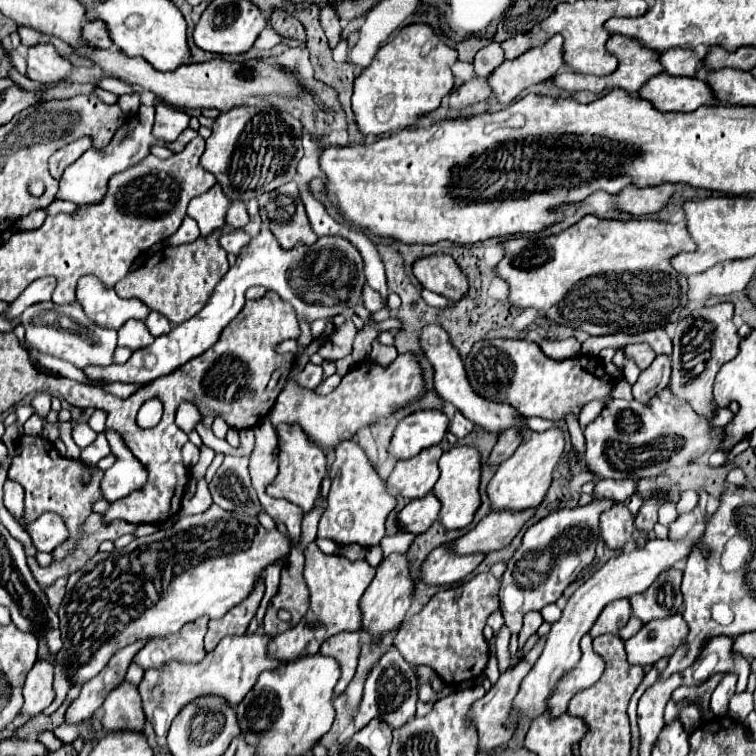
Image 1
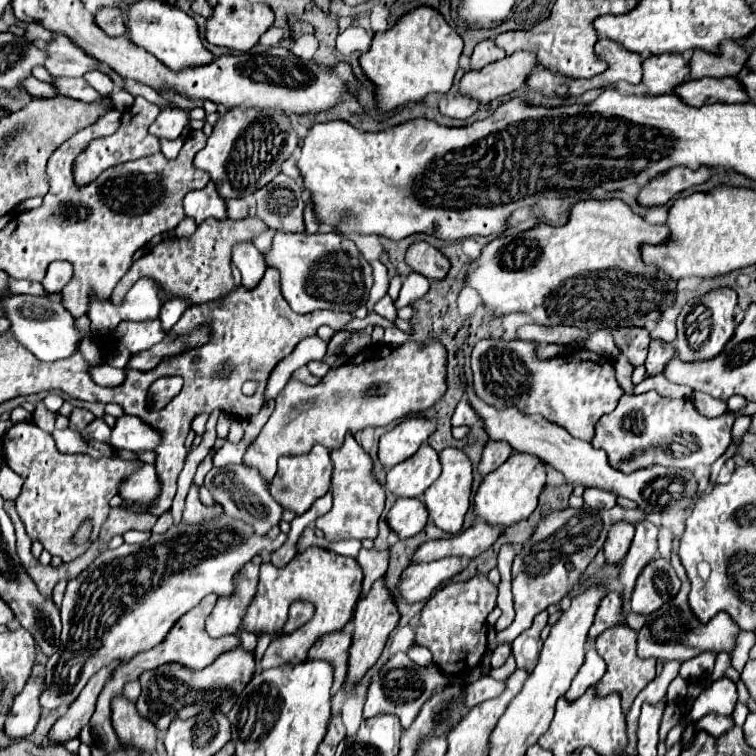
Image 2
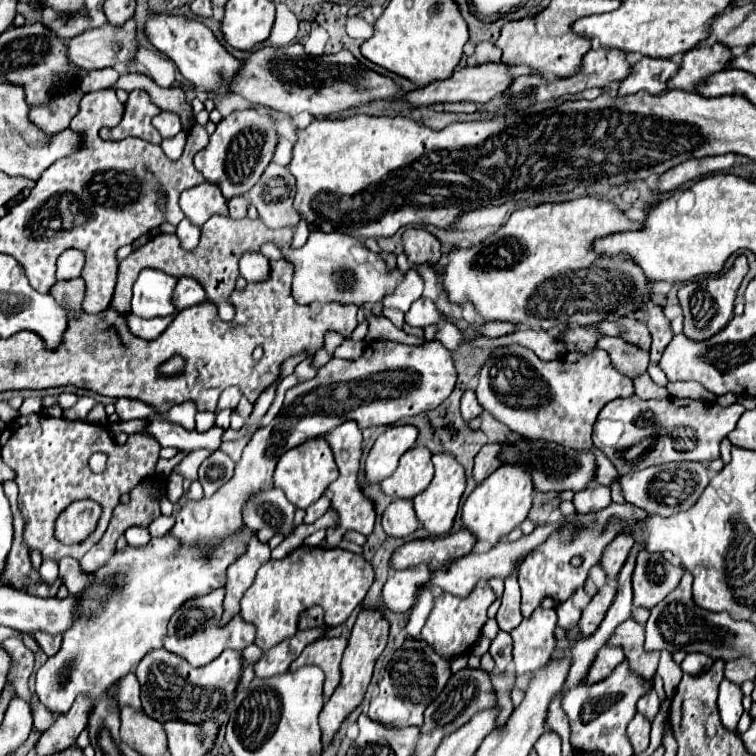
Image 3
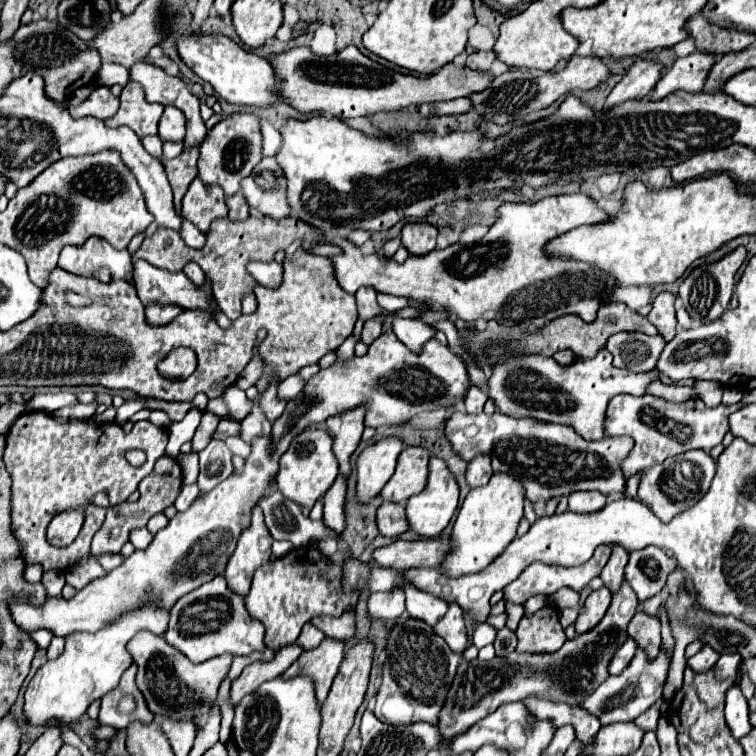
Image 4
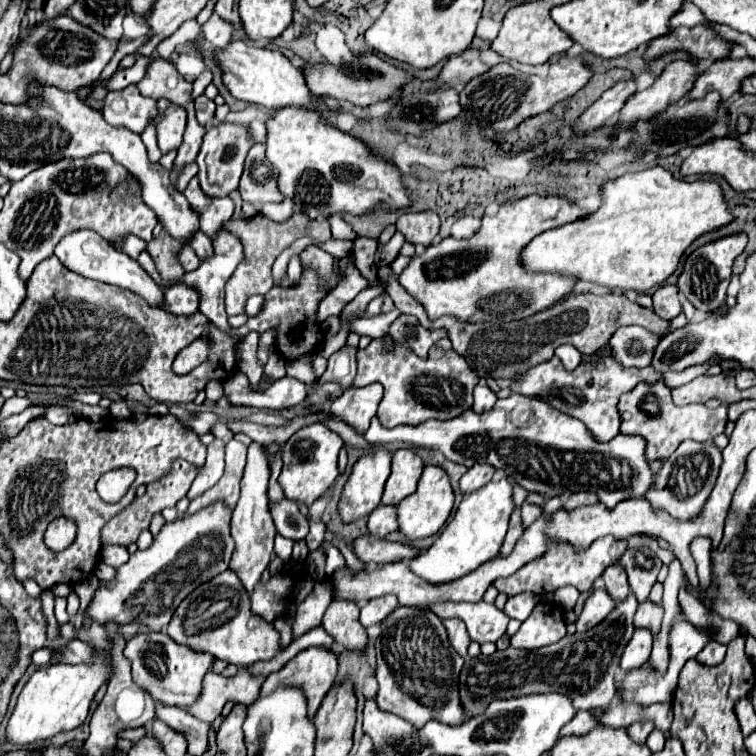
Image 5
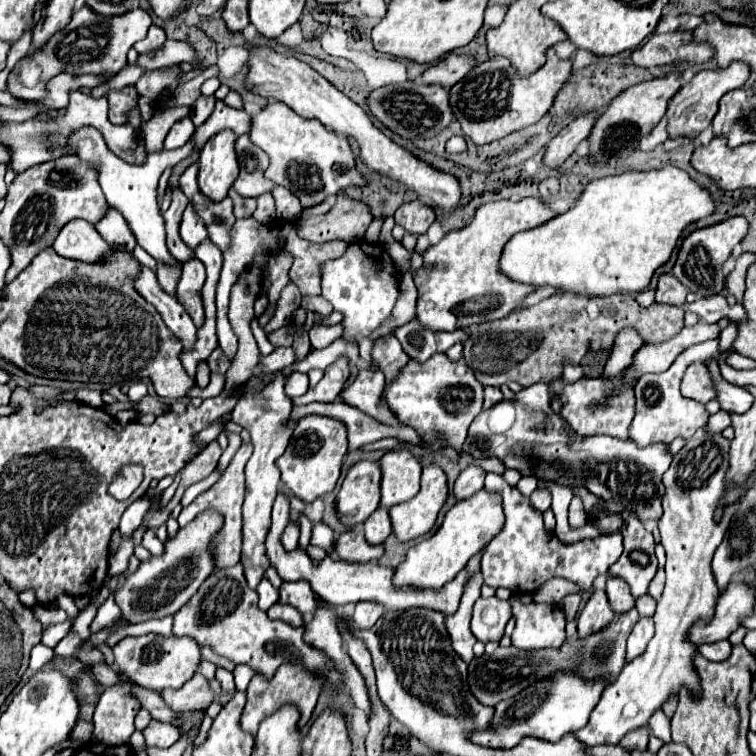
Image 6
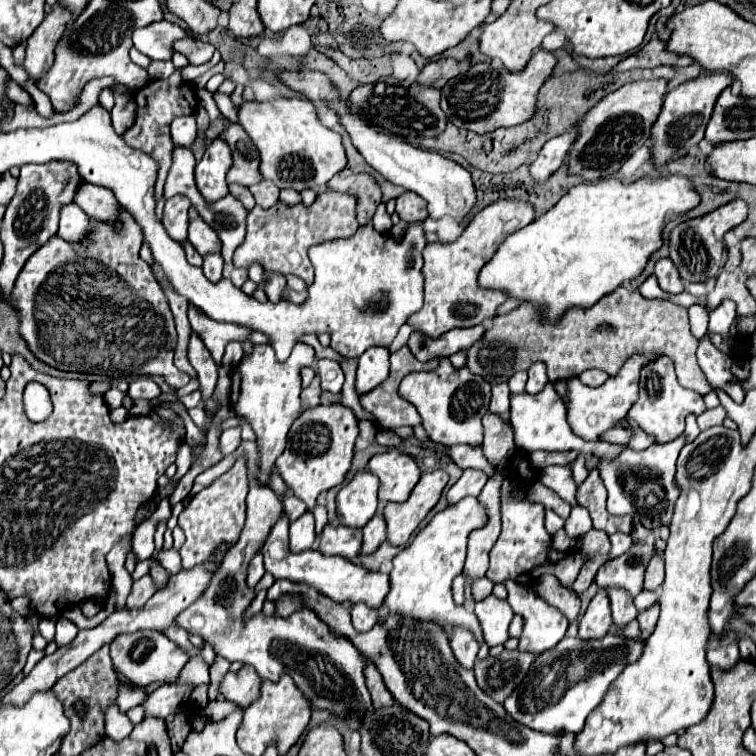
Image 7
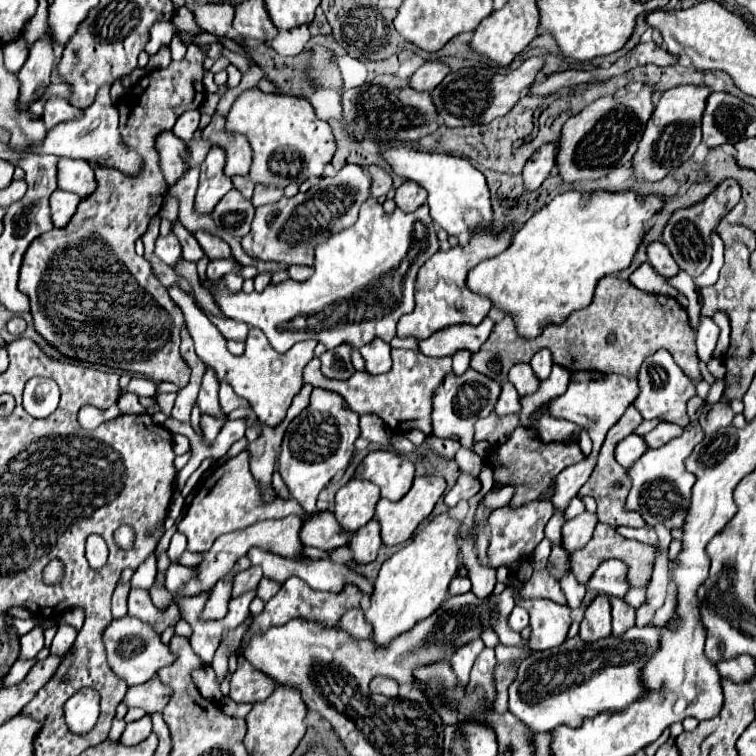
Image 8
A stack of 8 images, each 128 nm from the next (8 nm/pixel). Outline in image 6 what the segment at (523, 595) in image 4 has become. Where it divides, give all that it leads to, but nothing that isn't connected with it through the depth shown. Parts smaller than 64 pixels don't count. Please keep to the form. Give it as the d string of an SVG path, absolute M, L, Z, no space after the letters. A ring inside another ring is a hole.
M488 472L486 474L486 490L500 492L504 502L505 523L500 536L496 536L482 552L482 576L484 584L492 588L508 588L516 594L520 592L536 592L540 584L544 584L550 578L566 578L582 592L592 588L592 582L600 574L608 574L608 568L620 558L622 552L622 536L620 534L608 534L600 538L584 538L576 544L562 544L554 532L548 532L542 524L542 514L536 512L528 498L524 498L516 488L510 488L508 482Z

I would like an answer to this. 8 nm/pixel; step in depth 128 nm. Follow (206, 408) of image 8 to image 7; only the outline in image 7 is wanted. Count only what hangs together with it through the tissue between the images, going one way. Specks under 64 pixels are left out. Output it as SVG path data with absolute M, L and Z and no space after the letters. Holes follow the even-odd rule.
M192 332L190 342L188 342L188 360L198 374L202 400L208 400L212 396L216 380L218 380L218 368L216 368L214 360L210 358L210 352L206 350L206 346L202 344L202 340L198 338L196 332Z

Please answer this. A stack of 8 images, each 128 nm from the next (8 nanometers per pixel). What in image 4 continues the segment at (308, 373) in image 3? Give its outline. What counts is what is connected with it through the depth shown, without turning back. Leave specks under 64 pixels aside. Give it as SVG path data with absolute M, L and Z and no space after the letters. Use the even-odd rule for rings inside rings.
M294 374L294 376L288 376L280 386L278 386L278 396L284 398L284 400L292 400L300 394L300 390L304 388L304 380Z

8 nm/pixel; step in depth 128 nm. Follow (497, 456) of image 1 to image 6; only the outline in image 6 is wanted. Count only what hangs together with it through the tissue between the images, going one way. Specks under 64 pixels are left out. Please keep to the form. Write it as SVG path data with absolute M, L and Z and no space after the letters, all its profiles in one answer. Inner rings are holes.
M468 466L456 480L454 484L454 494L458 500L470 498L472 494L476 494L478 490L482 490L484 486L484 476L486 472L480 466Z

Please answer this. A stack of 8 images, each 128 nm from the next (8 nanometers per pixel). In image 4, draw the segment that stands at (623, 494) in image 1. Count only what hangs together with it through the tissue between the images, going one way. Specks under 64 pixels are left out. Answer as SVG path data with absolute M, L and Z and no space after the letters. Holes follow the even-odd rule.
M572 492L568 496L568 508L572 512L598 512L608 502L608 496L602 492Z

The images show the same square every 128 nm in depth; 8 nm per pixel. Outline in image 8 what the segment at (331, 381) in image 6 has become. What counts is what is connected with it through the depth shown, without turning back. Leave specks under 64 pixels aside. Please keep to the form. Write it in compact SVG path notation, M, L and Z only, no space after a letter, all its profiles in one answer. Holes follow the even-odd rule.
M346 344L324 352L320 356L322 374L326 378L332 378L332 380L348 380L354 372L352 362L350 362L350 352L352 352L352 348L346 346Z

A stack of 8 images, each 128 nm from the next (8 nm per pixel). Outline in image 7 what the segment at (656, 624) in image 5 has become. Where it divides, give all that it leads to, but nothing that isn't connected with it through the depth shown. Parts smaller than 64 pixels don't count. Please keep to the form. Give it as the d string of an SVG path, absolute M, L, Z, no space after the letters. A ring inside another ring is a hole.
M642 590L642 592L640 592L636 598L634 598L634 604L636 604L638 612L642 612L642 610L650 608L652 604L656 604L656 600L658 600L656 592L650 592L650 590Z

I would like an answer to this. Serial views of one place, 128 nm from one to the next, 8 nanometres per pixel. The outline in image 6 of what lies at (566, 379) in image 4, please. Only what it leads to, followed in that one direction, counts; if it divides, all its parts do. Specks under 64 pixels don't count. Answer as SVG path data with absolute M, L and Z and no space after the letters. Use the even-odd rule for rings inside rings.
M730 322L730 324L728 324L724 330L722 330L722 334L720 334L720 346L718 346L718 350L720 350L720 348L724 348L724 352L726 352L726 350L732 346L732 342L734 342L734 336L736 336L736 334L734 334L734 330L736 330L736 326L734 326L732 322ZM620 372L620 374L616 374L616 376L605 376L605 378L601 376L594 378L594 380L590 380L590 378L580 378L578 382L572 382L572 384L566 384L562 378L558 378L558 380L552 380L552 382L550 382L550 390L552 390L554 396L558 396L558 398L562 400L562 418L564 418L578 434L608 434L608 436L616 436L616 438L626 440L626 438L628 438L628 426L630 426L630 422L632 422L632 418L634 418L634 384L636 384L636 380L634 380L632 384L624 384L624 376L626 376L626 372Z

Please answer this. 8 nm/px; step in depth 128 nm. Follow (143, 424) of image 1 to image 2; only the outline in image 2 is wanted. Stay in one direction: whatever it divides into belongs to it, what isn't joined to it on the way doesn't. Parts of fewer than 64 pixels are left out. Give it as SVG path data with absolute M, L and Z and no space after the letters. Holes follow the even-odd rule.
M172 376L172 378L160 378L150 386L148 398L150 398L150 406L154 410L162 410L178 392L182 390L182 378Z

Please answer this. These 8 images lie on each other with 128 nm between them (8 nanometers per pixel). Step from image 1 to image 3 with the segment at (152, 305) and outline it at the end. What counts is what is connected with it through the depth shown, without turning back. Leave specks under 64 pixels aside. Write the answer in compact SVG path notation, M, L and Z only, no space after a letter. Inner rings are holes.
M212 216L204 226L202 226L202 236L200 236L200 244L196 246L196 250L184 250L176 238L176 234L160 234L156 238L152 238L148 244L144 244L142 248L134 250L128 258L124 258L120 262L120 270L118 270L118 284L116 284L116 292L114 298L110 302L110 306L116 312L122 314L130 314L130 294L132 294L132 284L138 278L140 270L144 268L156 268L162 270L174 278L182 278L182 276L190 276L194 280L200 282L200 286L204 288L204 292L208 294L208 298L212 302L218 304L218 312L220 318L224 322L234 318L234 306L228 304L228 296L234 292L234 284L238 278L238 260L244 252L250 250L260 250L260 246L268 240L274 240L278 248L282 248L284 244L292 242L292 228L280 228L280 230L270 230L268 226L264 226L264 222L258 220L250 220L250 218L242 218L242 220L232 220L228 216Z

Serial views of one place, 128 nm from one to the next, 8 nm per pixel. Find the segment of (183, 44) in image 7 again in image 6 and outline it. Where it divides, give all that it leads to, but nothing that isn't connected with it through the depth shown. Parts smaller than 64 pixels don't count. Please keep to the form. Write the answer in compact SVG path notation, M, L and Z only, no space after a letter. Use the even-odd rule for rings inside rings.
M166 40L156 52L150 54L140 54L136 60L136 66L148 70L160 70L160 68L168 68L174 64L182 64L182 62L196 62L194 50L188 42L176 42L176 40Z

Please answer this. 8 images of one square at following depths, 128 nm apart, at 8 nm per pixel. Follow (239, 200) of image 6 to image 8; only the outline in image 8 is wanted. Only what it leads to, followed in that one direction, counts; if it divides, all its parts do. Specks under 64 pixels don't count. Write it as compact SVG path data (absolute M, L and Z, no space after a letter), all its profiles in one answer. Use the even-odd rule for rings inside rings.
M234 176L234 178L232 178L232 184L234 184L234 188L236 188L236 190L240 190L240 192L242 192L242 196L244 196L246 200L250 200L250 198L252 198L254 182L252 182L248 176Z

